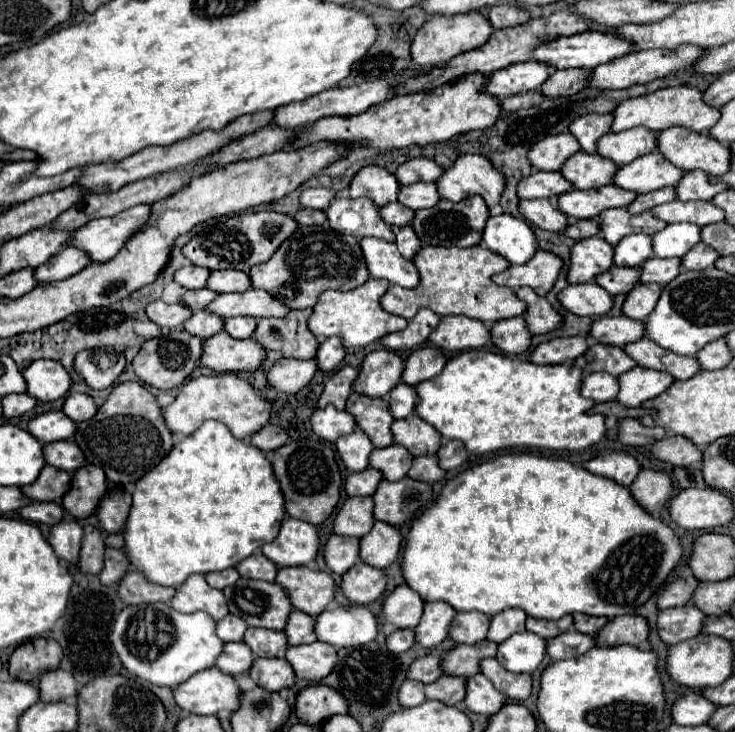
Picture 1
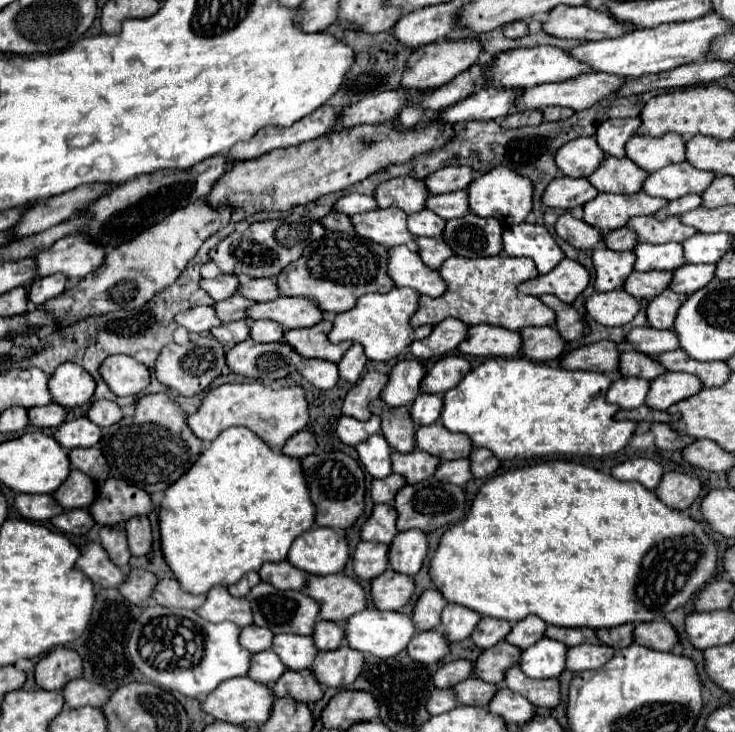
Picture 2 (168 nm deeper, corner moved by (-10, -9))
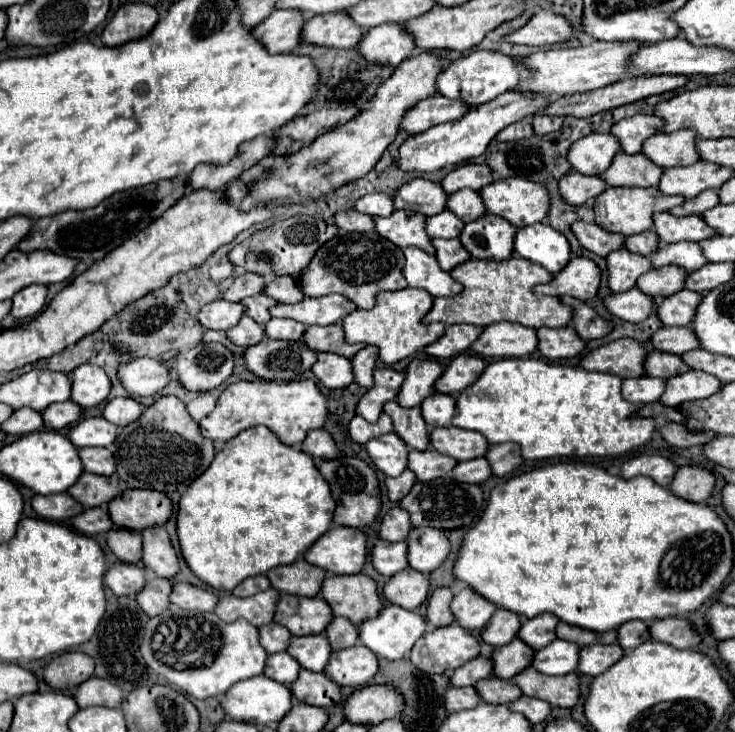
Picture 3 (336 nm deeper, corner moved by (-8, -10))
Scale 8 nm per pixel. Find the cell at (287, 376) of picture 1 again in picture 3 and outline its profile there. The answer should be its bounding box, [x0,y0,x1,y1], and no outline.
[311,352,353,388]

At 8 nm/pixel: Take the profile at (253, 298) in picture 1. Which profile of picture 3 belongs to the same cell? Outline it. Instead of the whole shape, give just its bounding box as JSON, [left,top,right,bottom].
[271,294,357,326]

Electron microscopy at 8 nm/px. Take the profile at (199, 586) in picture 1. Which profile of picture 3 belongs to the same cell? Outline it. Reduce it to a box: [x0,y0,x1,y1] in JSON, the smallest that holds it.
[215,588,279,624]

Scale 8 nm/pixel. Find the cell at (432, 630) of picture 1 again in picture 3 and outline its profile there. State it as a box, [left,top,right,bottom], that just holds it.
[451,588,497,630]

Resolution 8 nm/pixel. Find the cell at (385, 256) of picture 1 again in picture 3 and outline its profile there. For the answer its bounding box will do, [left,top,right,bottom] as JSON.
[403,248,463,296]

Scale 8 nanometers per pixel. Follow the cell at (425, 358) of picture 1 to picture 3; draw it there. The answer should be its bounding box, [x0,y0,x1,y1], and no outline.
[435,354,485,394]

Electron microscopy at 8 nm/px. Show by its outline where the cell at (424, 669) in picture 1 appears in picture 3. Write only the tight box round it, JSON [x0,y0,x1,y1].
[451,658,493,686]

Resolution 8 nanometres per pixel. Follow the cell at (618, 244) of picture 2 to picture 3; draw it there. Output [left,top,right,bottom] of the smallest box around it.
[625,230,661,256]

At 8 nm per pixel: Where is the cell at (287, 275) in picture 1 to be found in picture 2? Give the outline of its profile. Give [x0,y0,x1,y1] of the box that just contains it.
[277,231,395,313]

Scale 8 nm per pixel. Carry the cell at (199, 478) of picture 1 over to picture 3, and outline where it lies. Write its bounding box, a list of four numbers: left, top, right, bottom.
[177,426,337,592]

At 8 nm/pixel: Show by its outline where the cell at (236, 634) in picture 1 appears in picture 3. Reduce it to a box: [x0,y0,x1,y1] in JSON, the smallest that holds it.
[259,624,293,654]

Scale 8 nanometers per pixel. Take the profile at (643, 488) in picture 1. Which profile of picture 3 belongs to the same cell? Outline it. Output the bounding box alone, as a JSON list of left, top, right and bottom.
[671,466,715,502]

